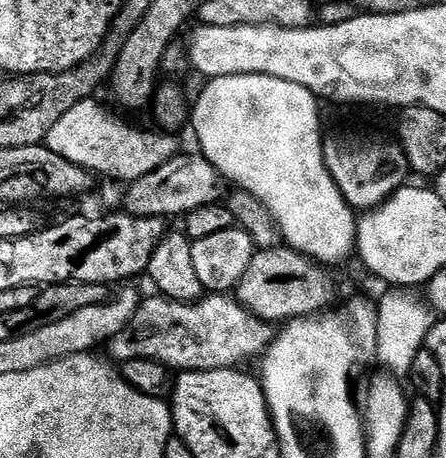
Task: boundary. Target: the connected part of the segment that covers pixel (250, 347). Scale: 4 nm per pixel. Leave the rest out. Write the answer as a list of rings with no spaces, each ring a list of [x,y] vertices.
[[[207,295],[194,303],[172,303],[167,299],[144,300],[139,312],[126,329],[120,329],[109,342],[111,353],[119,361],[155,361],[171,371],[235,369],[246,366],[246,361],[262,358],[276,338],[276,330],[260,317],[250,313],[231,295]]]

